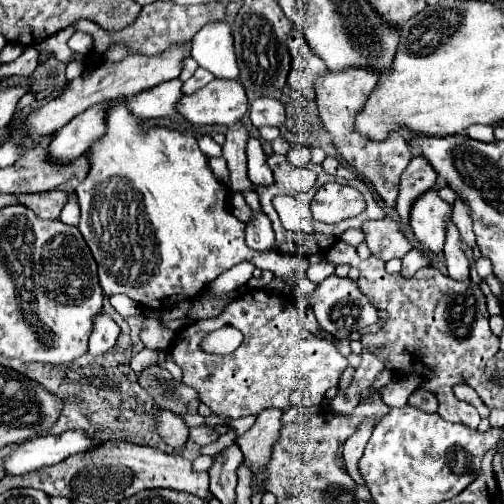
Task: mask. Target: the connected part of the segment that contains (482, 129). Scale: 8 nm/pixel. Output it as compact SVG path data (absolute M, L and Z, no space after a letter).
M474 125L470 129L466 129L466 135L470 135L470 139L478 139L482 143L492 143L494 141L494 133L490 125Z

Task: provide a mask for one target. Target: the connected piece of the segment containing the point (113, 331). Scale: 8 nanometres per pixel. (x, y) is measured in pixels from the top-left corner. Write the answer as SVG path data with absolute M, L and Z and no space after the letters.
M98 313L92 321L92 333L90 333L90 343L88 343L88 353L90 355L102 355L106 353L110 347L114 347L120 327L114 323L114 319L110 319L104 313Z

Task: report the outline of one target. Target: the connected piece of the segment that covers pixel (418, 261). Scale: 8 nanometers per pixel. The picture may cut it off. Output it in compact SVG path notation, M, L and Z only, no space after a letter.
M412 249L404 259L402 259L402 275L406 275L406 277L410 277L410 275L414 275L414 271L418 271L420 267L424 267L424 265L430 265L430 257L426 255L426 253L422 253L422 251L418 251L418 249Z

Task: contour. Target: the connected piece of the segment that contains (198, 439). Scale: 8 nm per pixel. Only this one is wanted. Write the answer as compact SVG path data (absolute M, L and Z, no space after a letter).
M194 427L194 429L190 429L190 441L194 441L194 443L198 443L198 445L208 445L208 443L212 443L212 441L216 441L220 437L220 433L216 433L214 429L210 429L210 427Z

